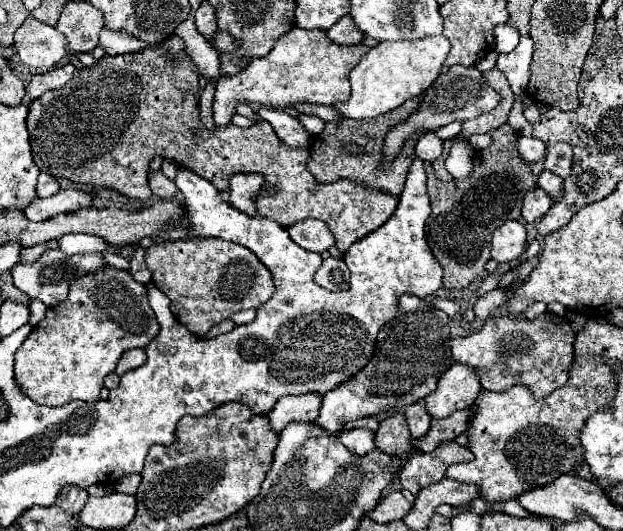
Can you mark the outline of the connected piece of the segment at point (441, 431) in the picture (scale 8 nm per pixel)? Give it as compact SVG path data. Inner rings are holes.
M468 407L468 409L464 409L464 411L452 413L452 415L446 417L444 421L432 419L430 433L426 433L420 441L412 441L414 447L418 447L418 449L424 451L424 453L430 453L430 451L436 449L440 443L456 439L458 435L462 435L462 433L468 431L468 423L470 423L470 419L472 419L472 413L474 413L474 407Z

